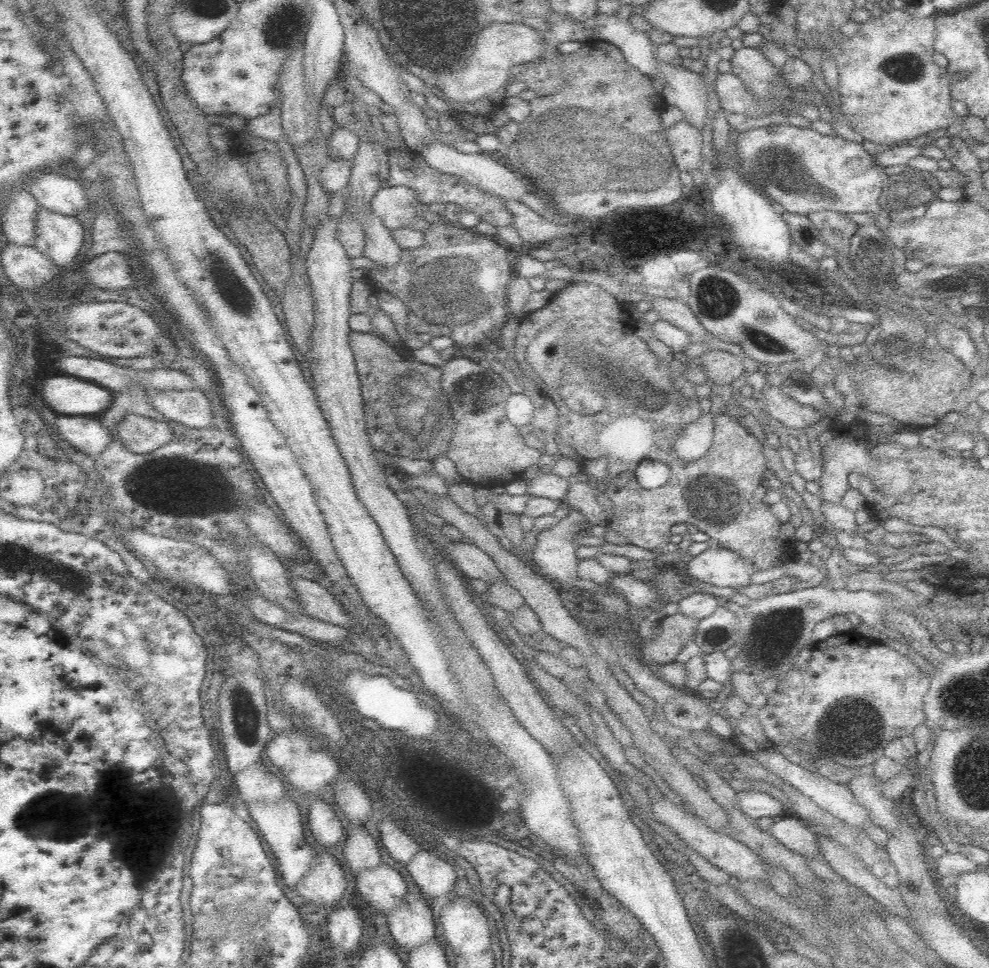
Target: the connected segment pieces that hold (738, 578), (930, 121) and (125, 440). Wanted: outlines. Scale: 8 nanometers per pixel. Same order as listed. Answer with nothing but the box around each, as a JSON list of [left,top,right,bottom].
[[687,545,752,589],[828,7,958,147],[113,414,172,454]]

